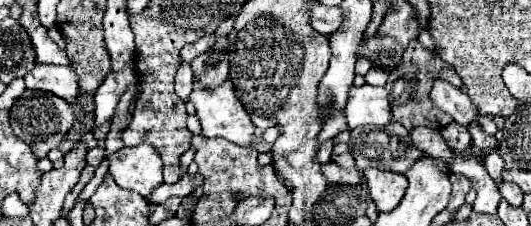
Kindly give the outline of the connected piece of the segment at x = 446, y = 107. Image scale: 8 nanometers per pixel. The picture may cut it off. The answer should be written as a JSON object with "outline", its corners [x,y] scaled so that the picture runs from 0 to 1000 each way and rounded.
{"outline":[[[825,354],[817,372],[810,434],[829,487],[851,504],[855,531],[870,558],[881,558],[889,531],[896,531],[904,513],[900,478],[885,451],[885,425],[836,354]]]}

